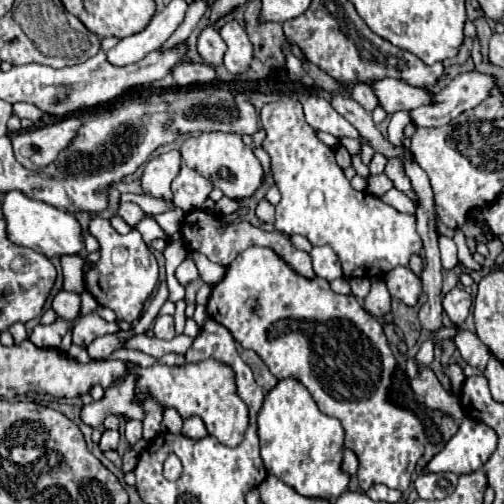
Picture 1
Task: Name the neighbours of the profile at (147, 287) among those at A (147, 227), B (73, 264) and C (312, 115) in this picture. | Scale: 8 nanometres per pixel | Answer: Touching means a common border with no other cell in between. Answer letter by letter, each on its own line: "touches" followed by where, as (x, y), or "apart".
A: touches (142, 237)
B: touches (84, 282)
C: apart

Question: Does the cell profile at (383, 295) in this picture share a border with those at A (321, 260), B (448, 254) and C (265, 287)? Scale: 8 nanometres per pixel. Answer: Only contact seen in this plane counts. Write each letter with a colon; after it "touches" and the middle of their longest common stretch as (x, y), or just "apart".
A: apart
B: apart
C: touches (367, 311)

